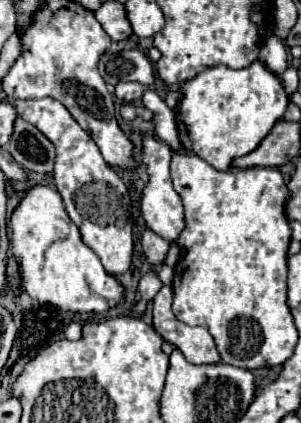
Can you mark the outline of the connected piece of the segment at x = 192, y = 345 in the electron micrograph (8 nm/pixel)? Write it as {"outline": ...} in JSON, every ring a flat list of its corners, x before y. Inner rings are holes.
{"outline":[[165,285,153,299,153,327,157,329,157,333,173,347,181,349,189,363,205,365,221,361,211,333,205,327,191,327,181,323,173,315,171,303,173,291,171,285]]}

